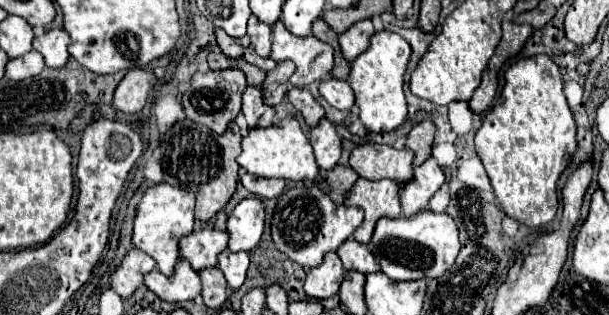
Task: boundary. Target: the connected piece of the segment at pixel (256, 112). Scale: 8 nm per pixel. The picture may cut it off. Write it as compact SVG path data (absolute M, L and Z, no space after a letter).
M248 87L242 97L242 113L250 129L270 127L274 119L274 107L262 103L262 91L258 87Z

